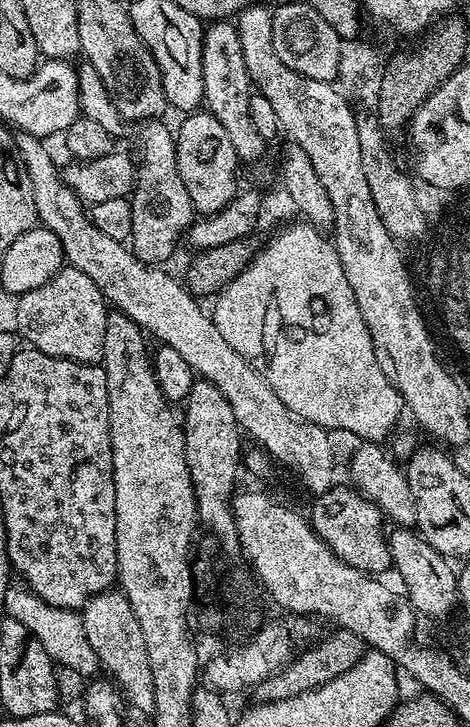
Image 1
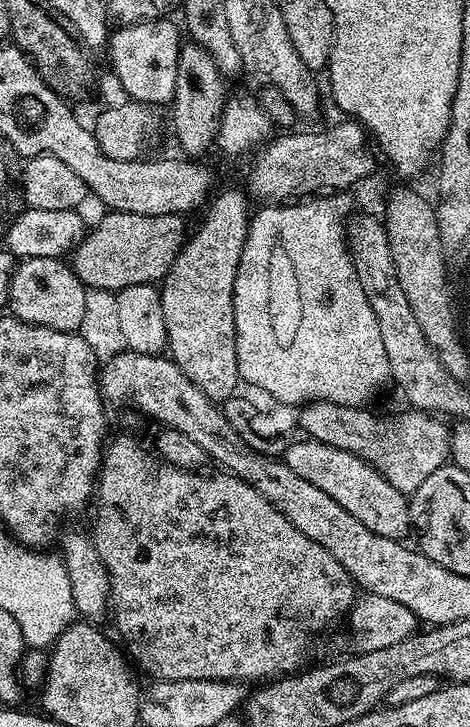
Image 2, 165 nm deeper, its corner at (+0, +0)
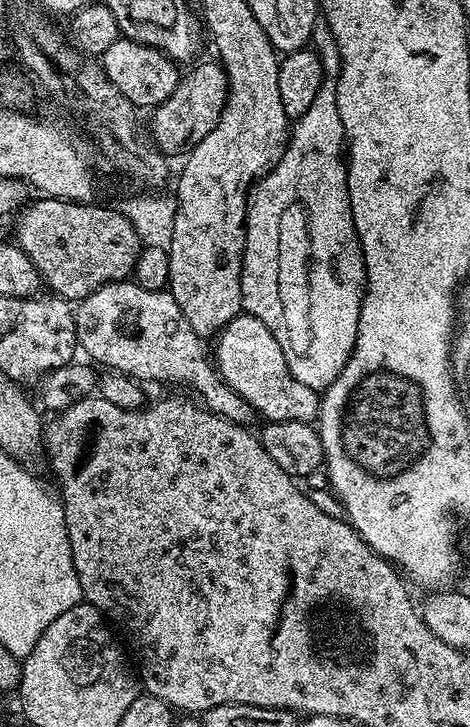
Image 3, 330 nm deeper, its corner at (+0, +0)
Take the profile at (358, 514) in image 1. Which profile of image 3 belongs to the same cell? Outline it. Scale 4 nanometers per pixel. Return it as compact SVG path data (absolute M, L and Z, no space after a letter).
M131 279L113 280L112 283L94 290L86 299L79 301L74 311L76 313L76 343L82 352L89 356L85 356L89 361L97 365L105 364L103 366L105 369L120 372L123 376L130 376L141 382L157 380L160 384L172 384L177 380L178 383L193 388L197 392L195 395L202 401L203 407L222 418L245 426L252 426L252 423L258 420L258 413L250 406L250 402L246 402L242 394L238 394L220 377L215 363L210 359L209 349L208 352L204 349L205 341L196 333L194 326L186 322L186 314L182 314L171 292L146 290Z

